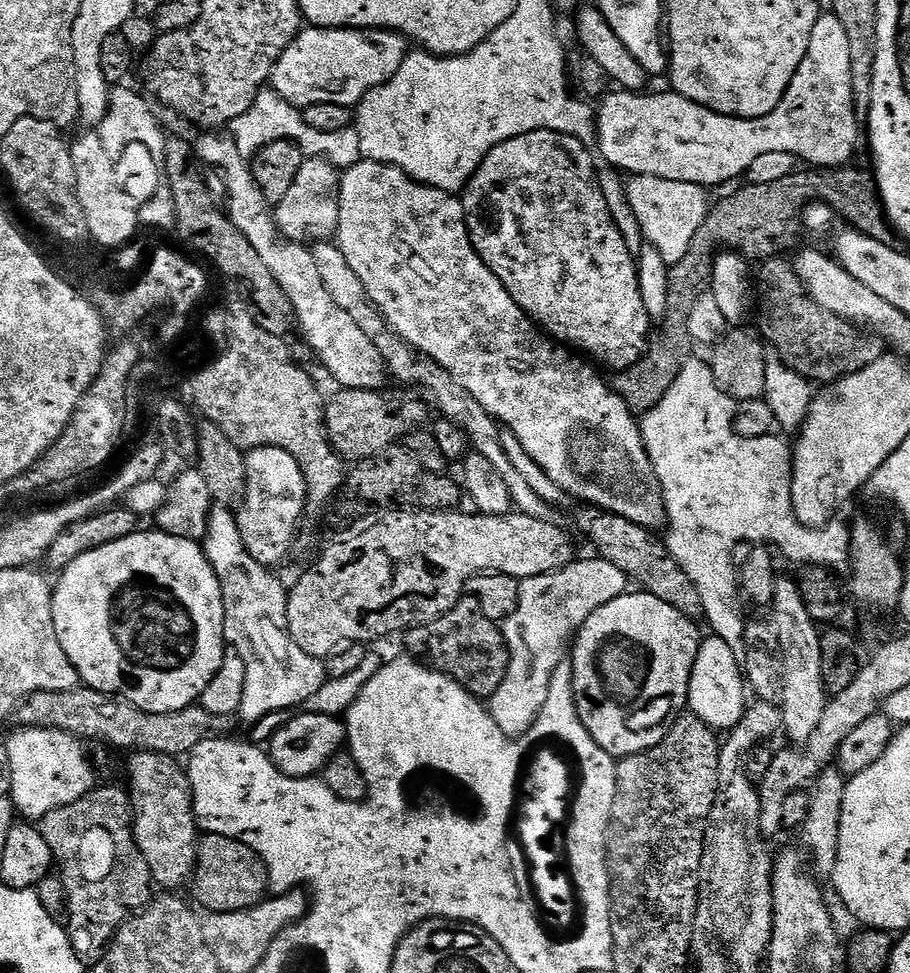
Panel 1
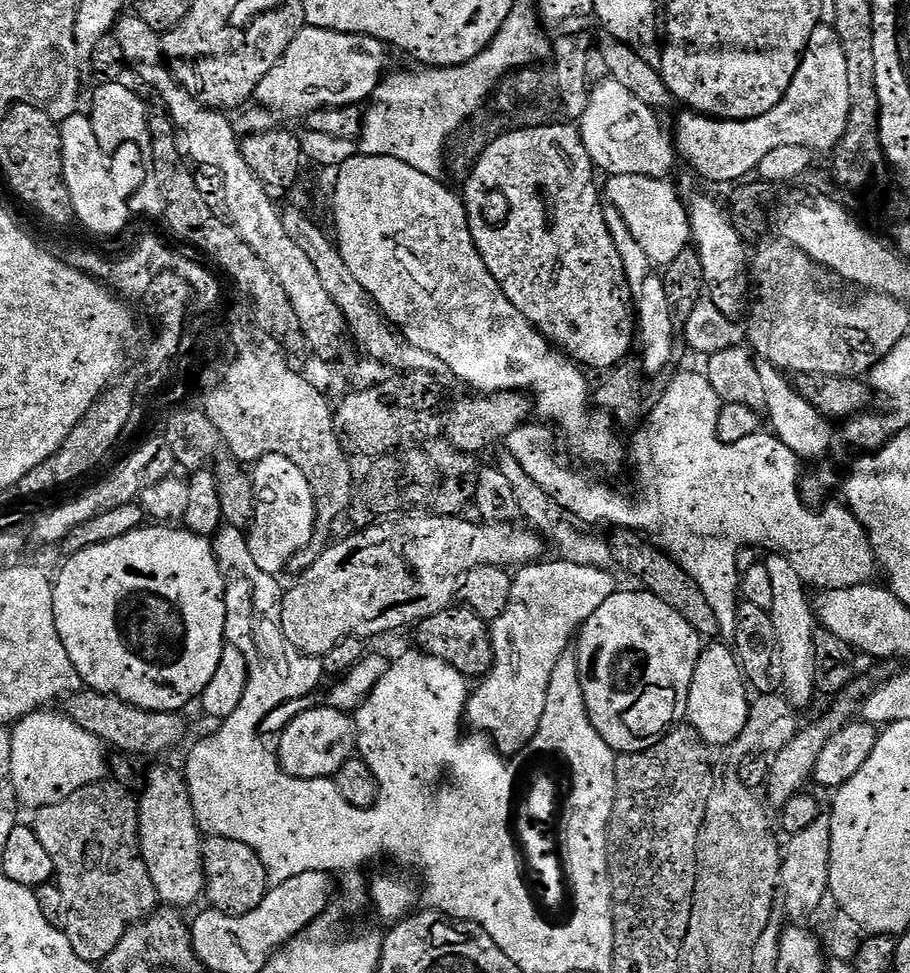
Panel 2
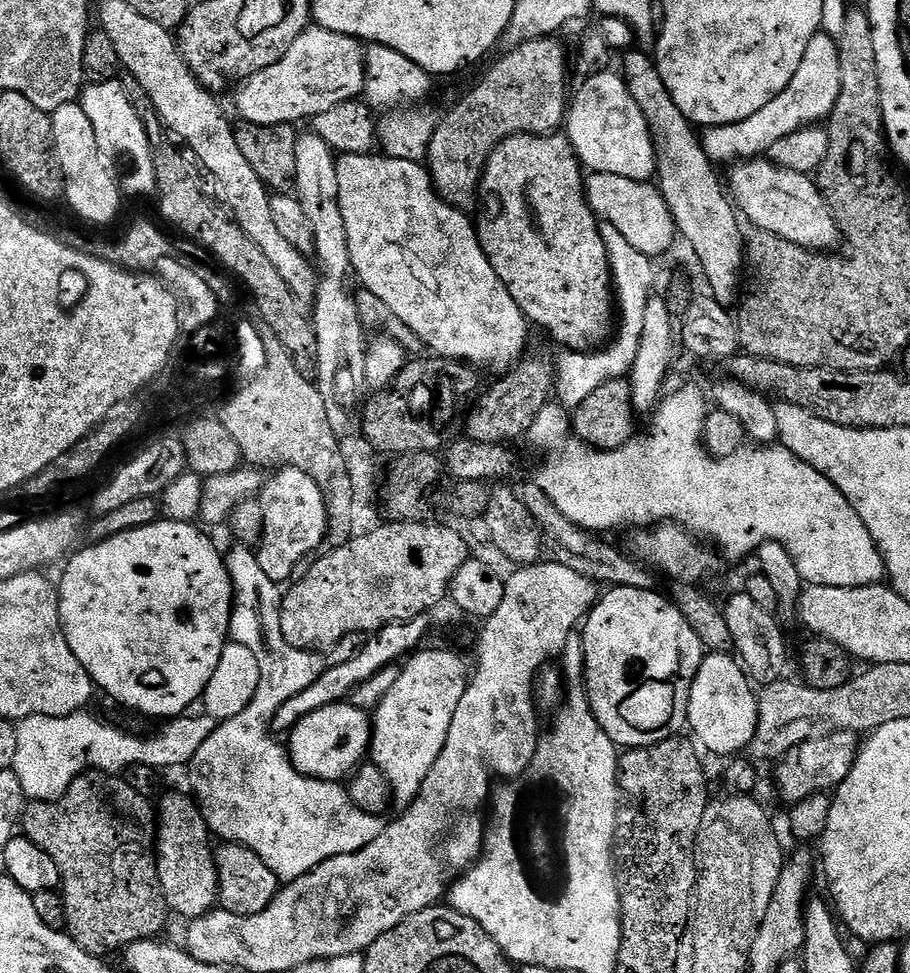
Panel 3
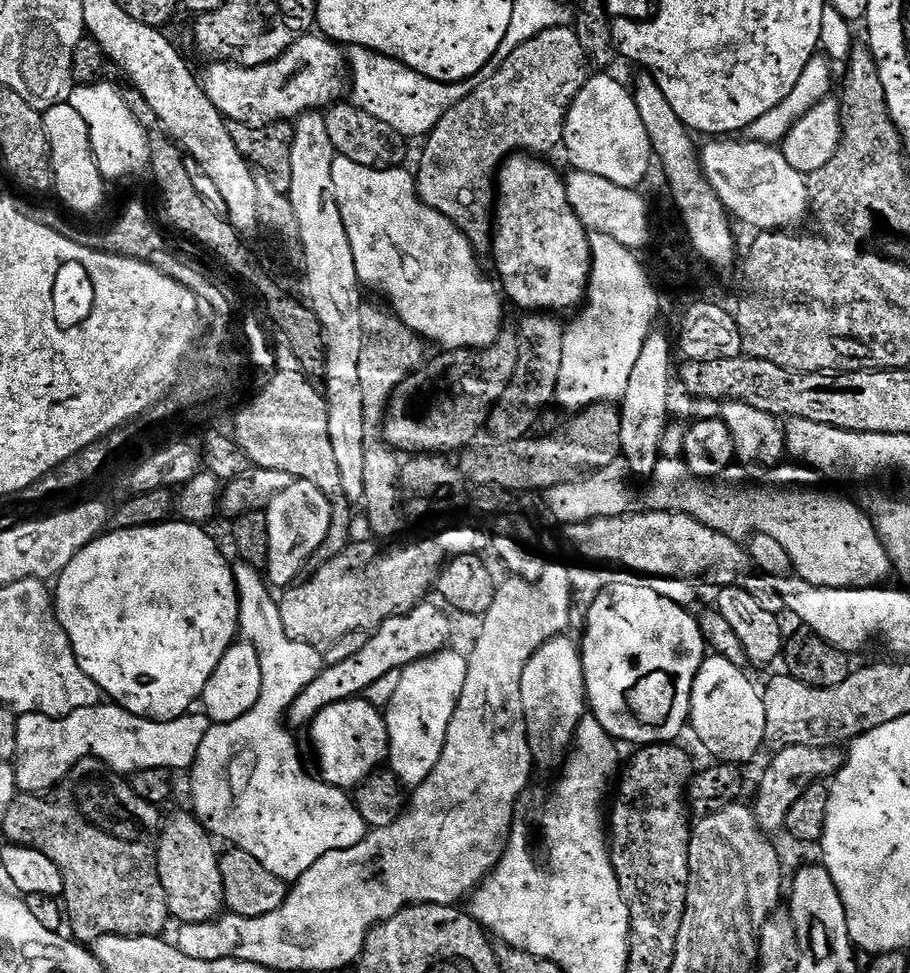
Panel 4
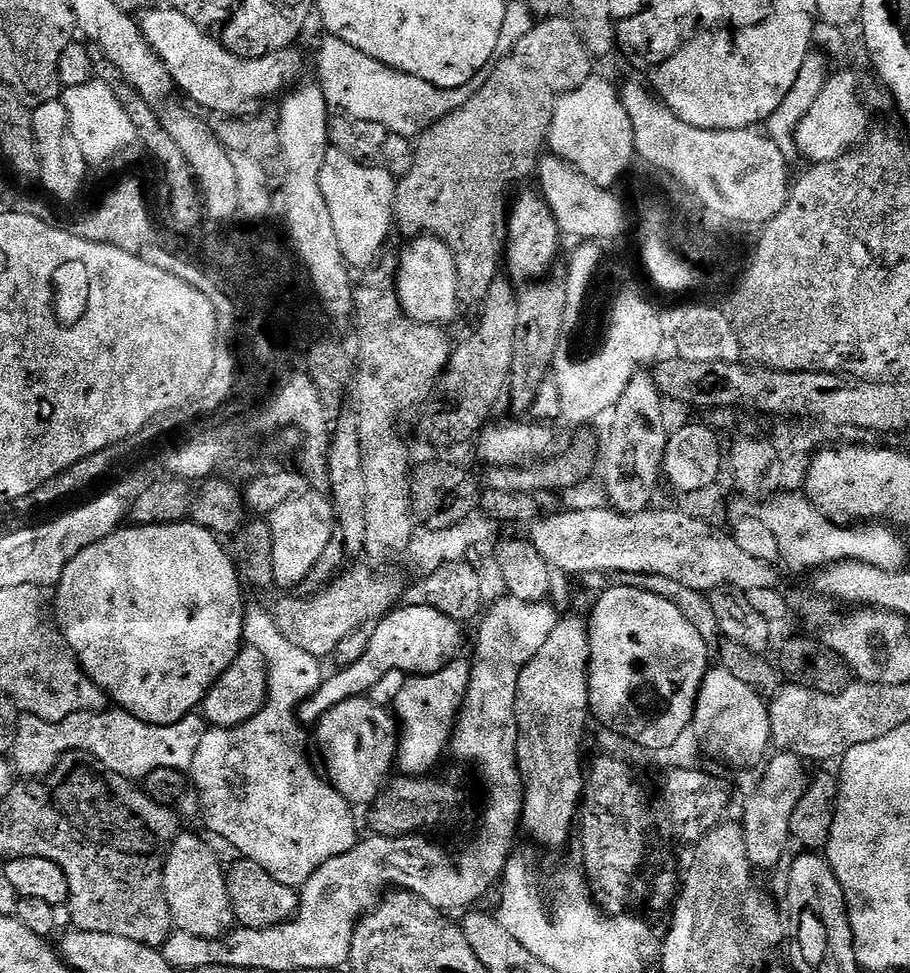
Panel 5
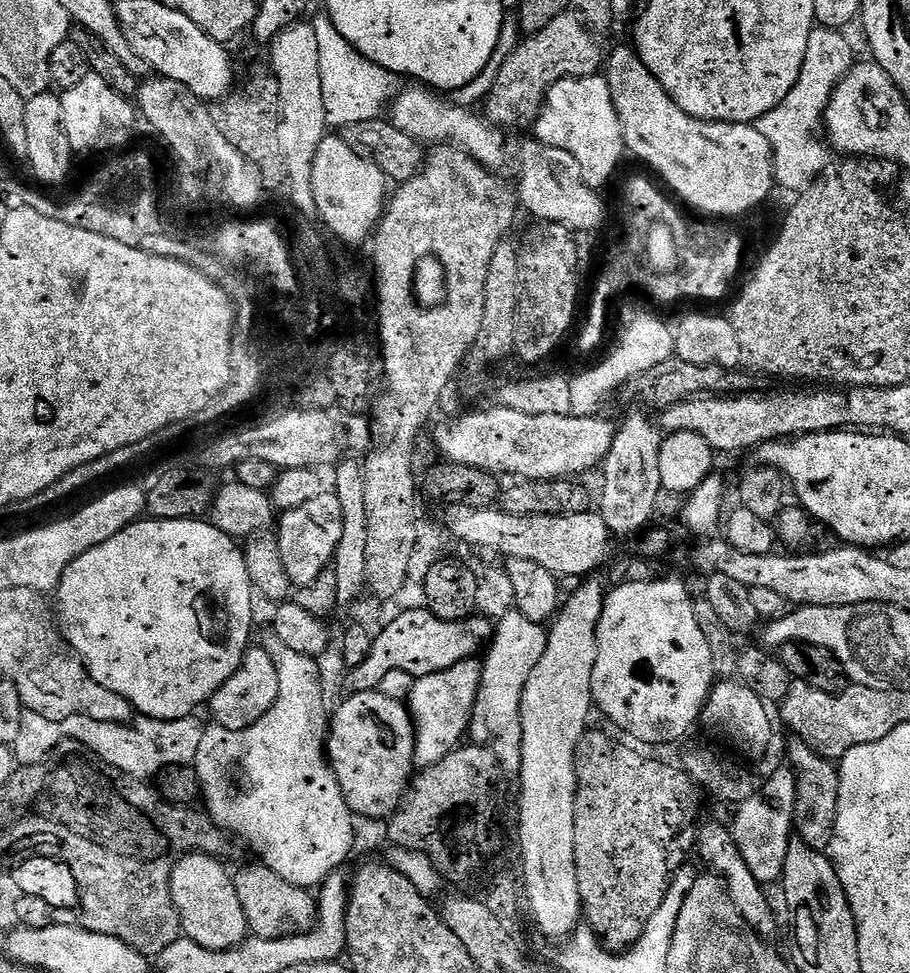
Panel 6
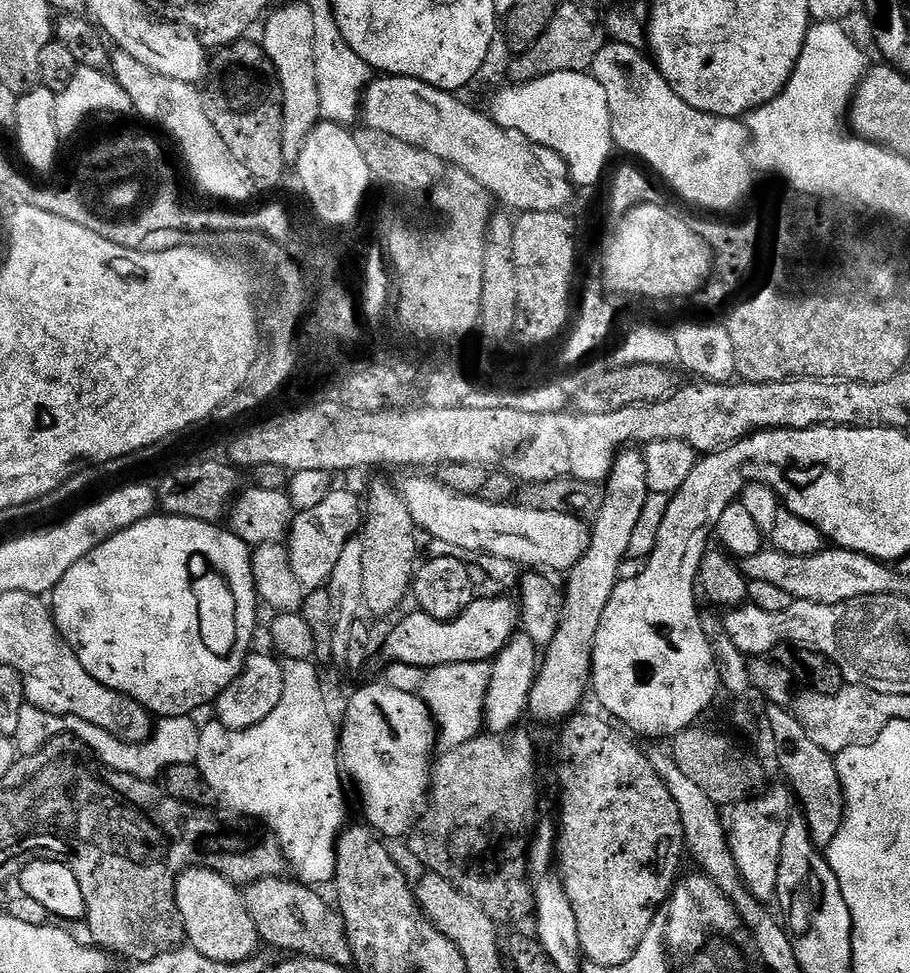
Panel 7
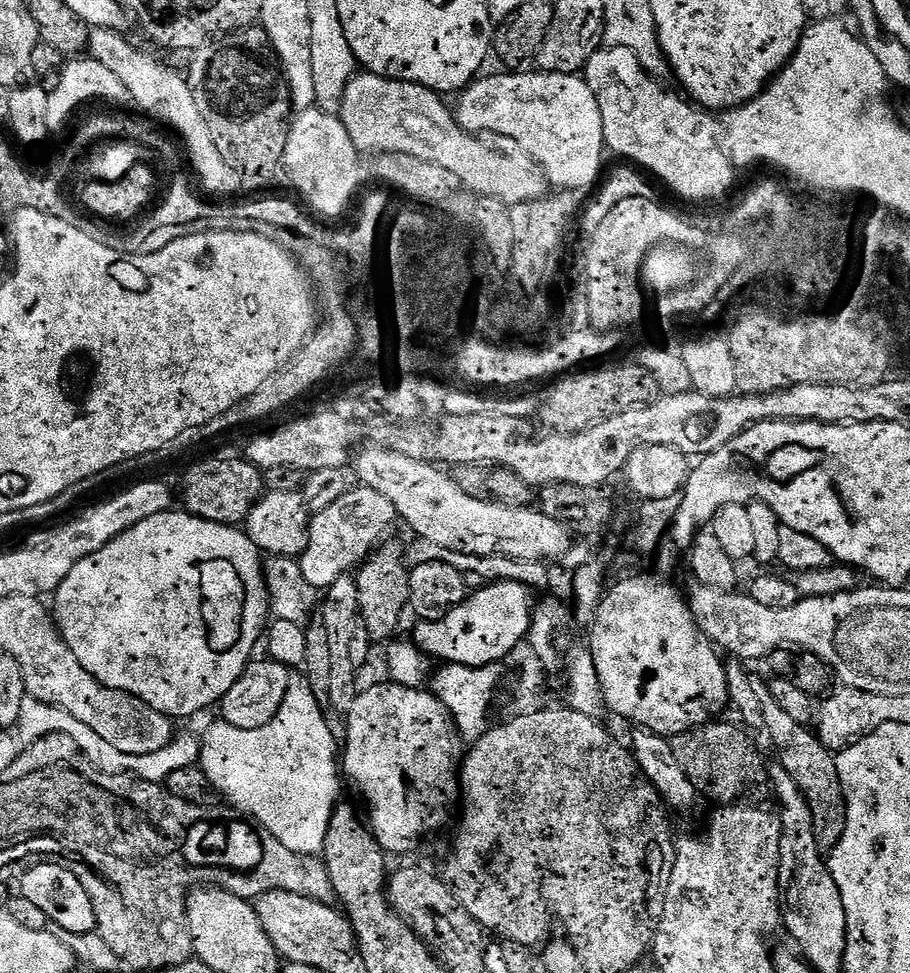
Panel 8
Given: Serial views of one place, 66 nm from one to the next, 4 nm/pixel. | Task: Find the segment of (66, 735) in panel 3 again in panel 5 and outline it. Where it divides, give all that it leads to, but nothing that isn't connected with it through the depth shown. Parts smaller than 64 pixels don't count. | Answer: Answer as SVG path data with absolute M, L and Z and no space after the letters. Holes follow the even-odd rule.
M112 711L79 712L56 724L37 716L21 715L17 741L10 753L15 771L24 778L43 778L56 770L56 765L68 752L89 752L108 771L133 782L143 781L159 767L191 769L206 731L203 715L183 716L173 724L147 724L129 712Z

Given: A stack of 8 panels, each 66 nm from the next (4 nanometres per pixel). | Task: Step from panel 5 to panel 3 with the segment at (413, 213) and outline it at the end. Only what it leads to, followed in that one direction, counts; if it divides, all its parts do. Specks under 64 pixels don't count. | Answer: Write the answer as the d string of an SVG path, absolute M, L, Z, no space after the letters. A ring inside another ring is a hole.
M545 38L538 40L526 41L524 44L515 45L476 85L473 86L472 90L465 94L448 113L445 114L444 120L442 119L437 123L436 129L433 132L432 141L428 144L428 154L426 157L426 167L429 174L432 175L432 185L436 188L436 192L442 199L448 204L454 205L454 207L461 210L472 210L477 207L478 204L478 193L480 191L480 179L484 177L484 167L488 165L488 159L492 151L499 146L506 138L511 136L547 136L555 133L556 128L565 123L568 109L570 107L570 88L568 92L568 52L563 48L556 38Z

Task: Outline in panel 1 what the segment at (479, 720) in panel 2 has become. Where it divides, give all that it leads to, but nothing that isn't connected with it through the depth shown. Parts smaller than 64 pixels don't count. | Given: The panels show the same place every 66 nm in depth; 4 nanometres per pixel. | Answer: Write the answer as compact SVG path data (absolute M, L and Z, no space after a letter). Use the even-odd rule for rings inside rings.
M599 558L579 560L557 572L519 581L516 608L502 621L504 643L508 645L508 669L487 701L486 711L509 738L523 735L538 718L546 702L550 678L590 614L629 591L628 576L614 562Z

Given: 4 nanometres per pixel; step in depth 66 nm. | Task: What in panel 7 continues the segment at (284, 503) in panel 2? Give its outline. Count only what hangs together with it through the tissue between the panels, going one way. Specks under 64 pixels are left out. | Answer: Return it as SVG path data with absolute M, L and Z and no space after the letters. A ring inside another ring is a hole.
M333 490L321 505L314 506L314 510L296 512L286 537L290 570L294 570L294 578L298 578L306 590L325 587L334 574L334 566L338 566L342 550L346 550L361 528L362 500L352 492Z

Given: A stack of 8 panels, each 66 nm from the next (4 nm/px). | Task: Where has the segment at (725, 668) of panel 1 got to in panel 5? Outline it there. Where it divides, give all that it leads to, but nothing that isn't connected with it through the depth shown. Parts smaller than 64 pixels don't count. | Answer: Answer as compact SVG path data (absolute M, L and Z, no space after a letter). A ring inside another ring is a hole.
M714 666L704 676L703 684L696 699L695 714L691 723L696 730L700 748L705 757L722 760L736 768L760 767L765 763L767 750L771 747L772 731L767 701L757 694L746 682L739 681L734 674L730 674L723 666Z

